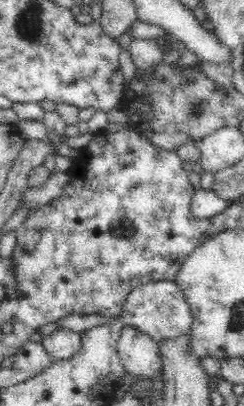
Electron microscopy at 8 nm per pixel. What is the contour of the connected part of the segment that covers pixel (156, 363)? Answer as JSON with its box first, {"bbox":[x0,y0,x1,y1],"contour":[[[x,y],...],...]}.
{"bbox":[118,324,162,378],"contour":[[[125,324],[121,327],[118,353],[127,372],[137,378],[155,376],[162,368],[159,344],[135,327]]]}

